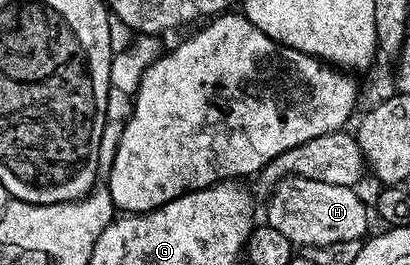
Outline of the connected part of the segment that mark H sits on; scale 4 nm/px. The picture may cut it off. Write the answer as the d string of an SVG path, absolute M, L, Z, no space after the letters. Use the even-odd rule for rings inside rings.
M288 175L273 184L271 191L274 192L266 207L265 222L280 229L292 244L323 247L334 245L336 241L359 241L371 230L366 207L354 187L328 185L324 181Z

